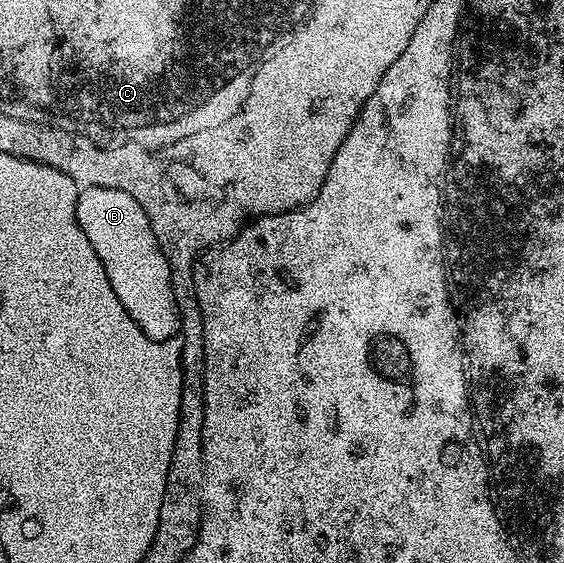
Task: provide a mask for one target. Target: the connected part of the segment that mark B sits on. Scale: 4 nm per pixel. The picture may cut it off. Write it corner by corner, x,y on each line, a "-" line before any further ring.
87,187
79,193
75,213
78,225
105,268
114,294
145,338
155,343
172,341
182,329
182,320
173,294
171,267
140,203
116,188

